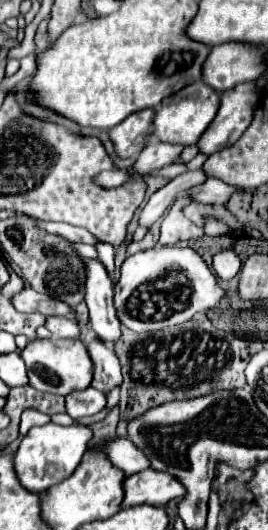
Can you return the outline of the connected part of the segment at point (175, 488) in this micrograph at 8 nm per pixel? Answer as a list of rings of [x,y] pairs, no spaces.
[[[144,470],[124,478],[124,500],[122,510],[136,504],[156,504],[162,506],[168,500],[178,500],[184,496],[184,486],[168,472]]]

